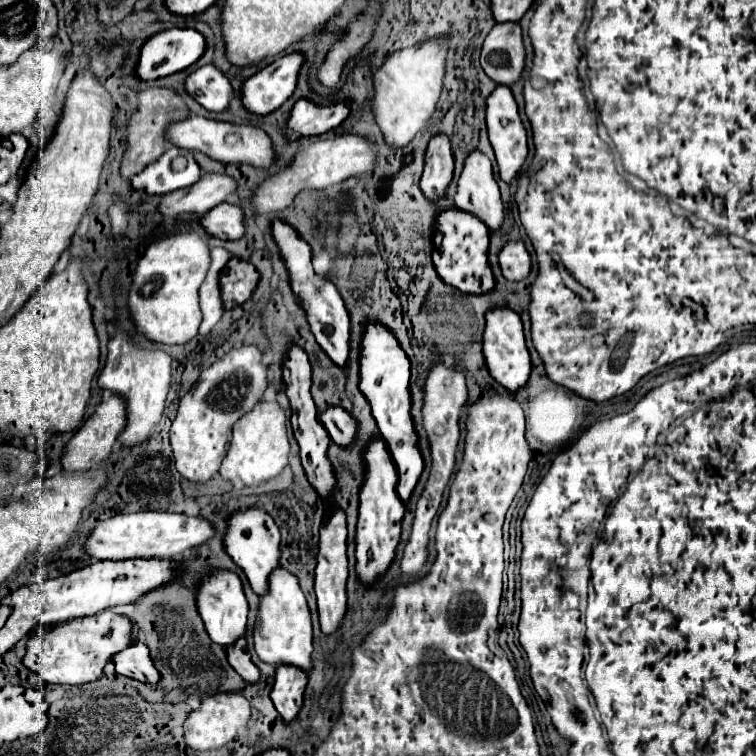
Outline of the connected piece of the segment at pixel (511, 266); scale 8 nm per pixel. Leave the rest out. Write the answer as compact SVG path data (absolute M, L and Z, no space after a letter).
M513 241L499 251L499 265L509 281L523 281L531 273L531 255L521 241Z

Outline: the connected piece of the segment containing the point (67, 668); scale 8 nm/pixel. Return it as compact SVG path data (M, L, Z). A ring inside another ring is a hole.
M101 611L89 619L73 619L71 623L61 623L61 627L47 627L33 633L27 643L27 655L23 663L41 675L45 683L57 685L85 685L101 679L103 669L113 655L131 647L135 643L135 623L125 615L113 611Z

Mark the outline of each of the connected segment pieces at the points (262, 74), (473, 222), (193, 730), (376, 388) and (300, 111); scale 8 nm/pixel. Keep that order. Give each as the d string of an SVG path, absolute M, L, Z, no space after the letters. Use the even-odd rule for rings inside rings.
M301 51L287 53L249 77L243 85L243 105L259 115L279 109L293 95L303 63L305 55Z
M453 207L441 213L437 219L437 229L443 233L443 243L433 249L433 263L441 279L469 295L487 295L495 287L495 277L489 265L489 227L481 223L481 219L467 215L465 211Z
M217 693L201 703L199 709L191 711L185 721L185 743L193 751L219 749L233 741L251 719L251 703L241 693Z
M369 323L369 327L365 327L365 335L363 335L363 343L361 343L359 389L371 403L371 411L377 421L379 433L381 433L383 441L387 443L389 453L391 453L397 473L399 473L397 493L399 493L401 501L407 505L411 499L411 493L415 491L415 487L423 475L425 459L419 449L419 435L415 431L415 423L413 423L413 415L411 415L413 399L411 399L411 389L409 389L409 359L407 359L405 351L399 347L397 339L393 339L393 335L389 335L389 331L385 327L381 327L379 323Z
M301 97L291 111L289 125L285 129L285 135L289 139L297 137L309 137L309 135L321 135L335 127L339 127L351 113L351 101L337 101L329 105L319 105L311 99Z

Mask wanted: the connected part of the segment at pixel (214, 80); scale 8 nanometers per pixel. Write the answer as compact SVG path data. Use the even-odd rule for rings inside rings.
M205 65L191 73L185 81L185 87L193 97L197 97L199 91L197 101L209 111L225 111L233 99L233 87L227 75L215 65Z

